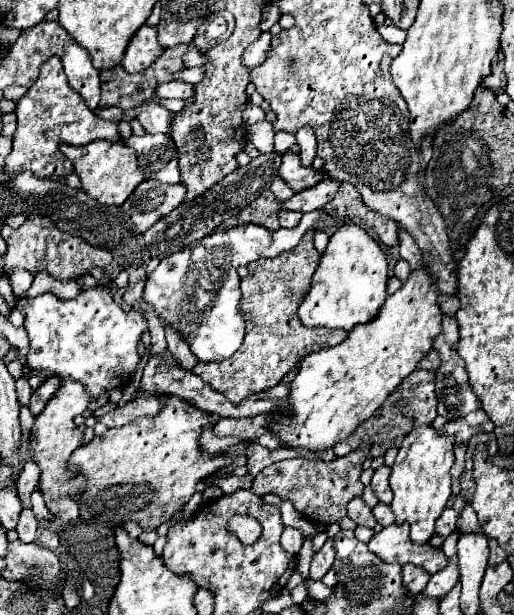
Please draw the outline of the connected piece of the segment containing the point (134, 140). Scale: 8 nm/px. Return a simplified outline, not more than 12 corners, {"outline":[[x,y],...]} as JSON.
{"outline":[[131,136],[145,178],[181,182],[171,136]]}

